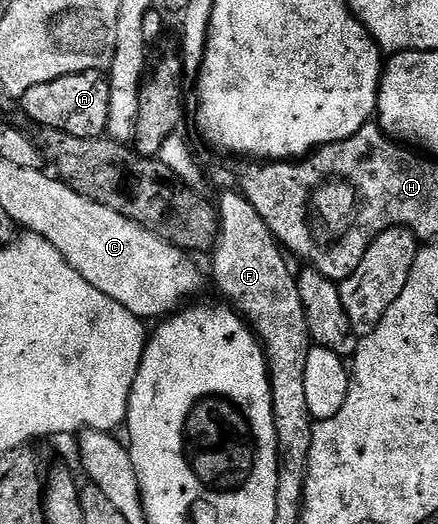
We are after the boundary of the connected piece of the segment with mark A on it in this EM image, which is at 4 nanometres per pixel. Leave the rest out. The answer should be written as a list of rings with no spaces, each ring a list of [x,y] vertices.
[[[102,71],[78,72],[33,86],[21,97],[21,104],[24,114],[39,128],[61,130],[73,138],[97,138],[107,131],[110,93],[110,79]]]

